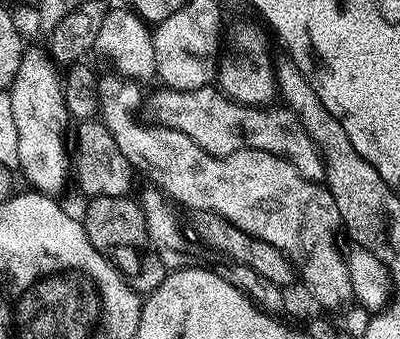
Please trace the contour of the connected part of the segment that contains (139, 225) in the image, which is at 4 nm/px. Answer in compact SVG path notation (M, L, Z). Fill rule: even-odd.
M101 196L92 198L86 204L87 211L81 214L83 231L89 236L93 248L101 252L107 261L136 292L149 295L166 280L169 267L162 262L160 255L151 245L151 237L147 231L147 221L143 215L143 207L134 197L118 198L117 196Z

